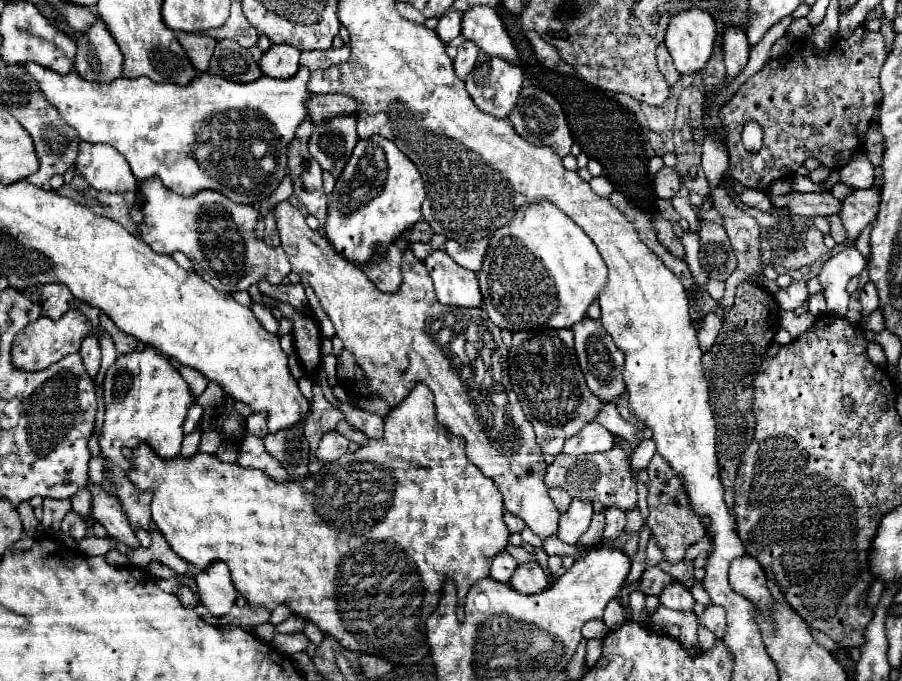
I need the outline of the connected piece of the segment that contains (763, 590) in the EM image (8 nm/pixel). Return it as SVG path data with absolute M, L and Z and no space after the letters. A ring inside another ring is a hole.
M743 555L743 557L731 561L729 583L739 595L743 595L745 599L749 599L761 607L767 607L773 601L769 589L765 587L765 573L763 573L761 565L749 555Z

